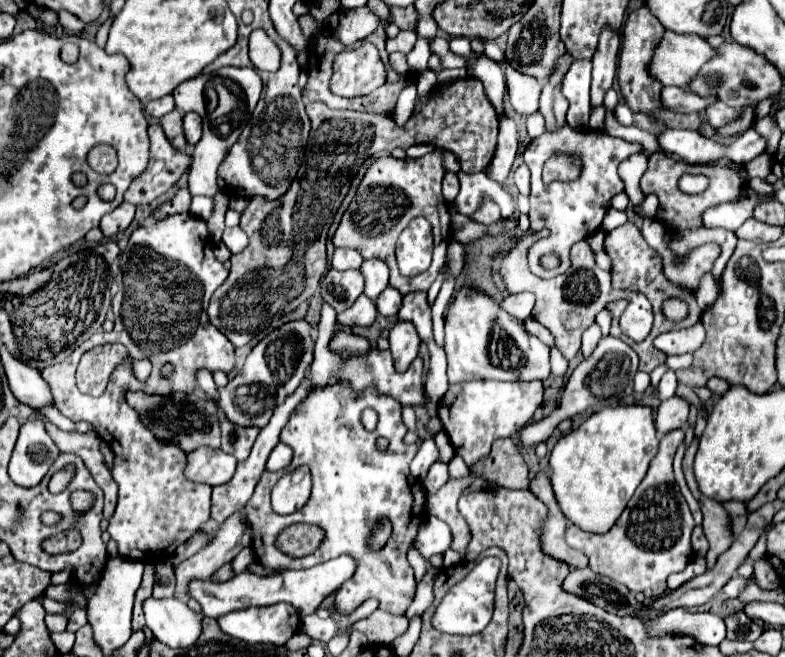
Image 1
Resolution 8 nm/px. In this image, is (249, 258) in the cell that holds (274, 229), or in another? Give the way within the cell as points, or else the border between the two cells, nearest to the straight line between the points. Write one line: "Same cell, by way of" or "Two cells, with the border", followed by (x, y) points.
Same cell, by way of (250, 260)

